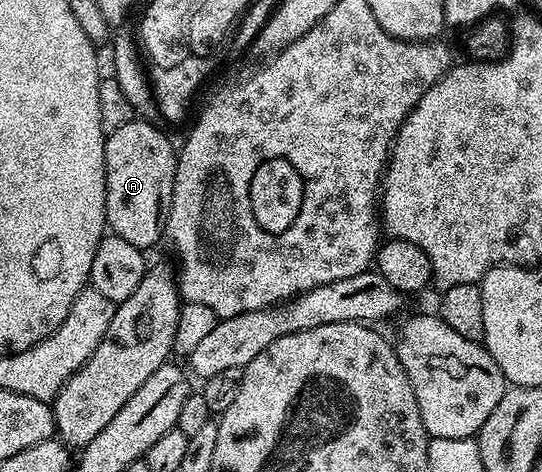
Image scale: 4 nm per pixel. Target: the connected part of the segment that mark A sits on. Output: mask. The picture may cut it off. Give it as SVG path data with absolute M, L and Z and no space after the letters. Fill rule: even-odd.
M136 120L129 124L123 125L121 128L117 128L117 132L106 135L103 143L103 163L105 164L105 212L107 213L107 224L110 233L121 236L121 240L129 240L129 244L133 244L137 249L147 252L150 251L150 246L155 246L164 237L167 228L167 217L169 216L169 208L171 207L171 201L173 200L173 184L175 183L175 164L177 161L176 147L171 147L171 142L162 134L161 131L155 127L156 123L151 120Z

